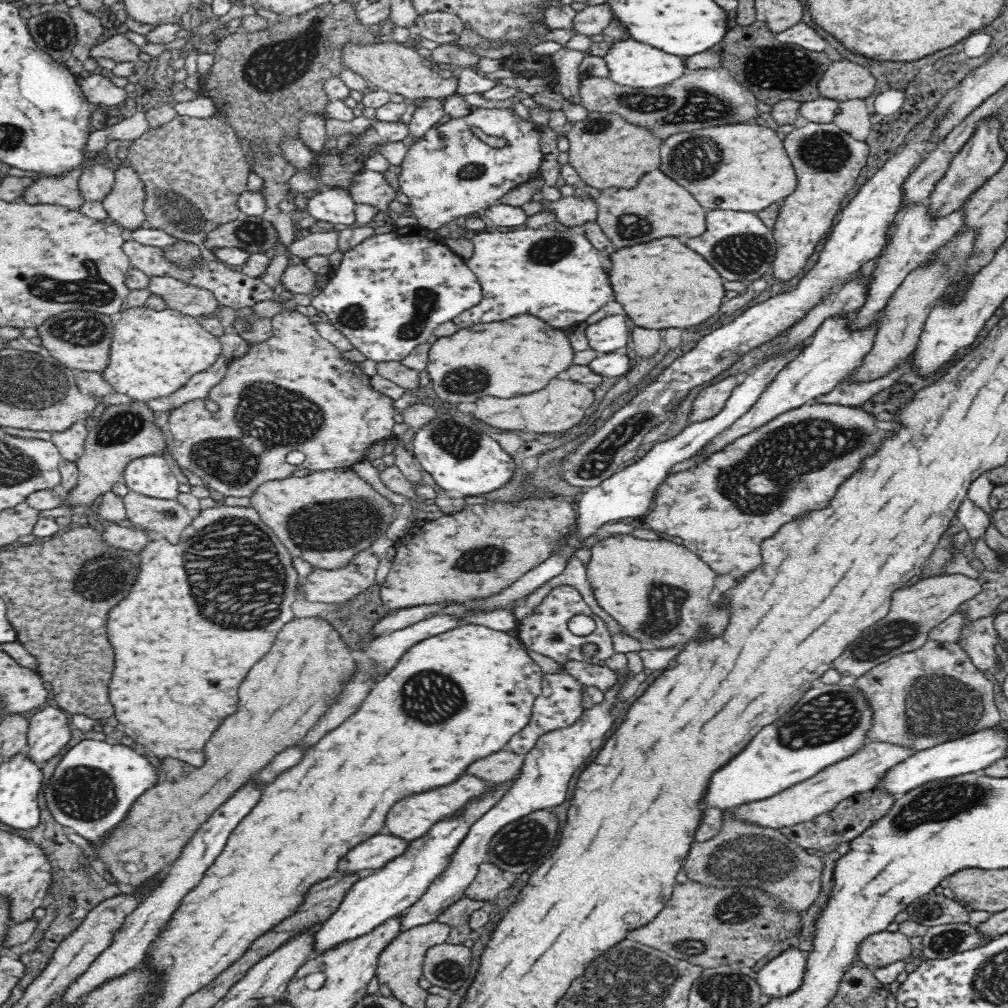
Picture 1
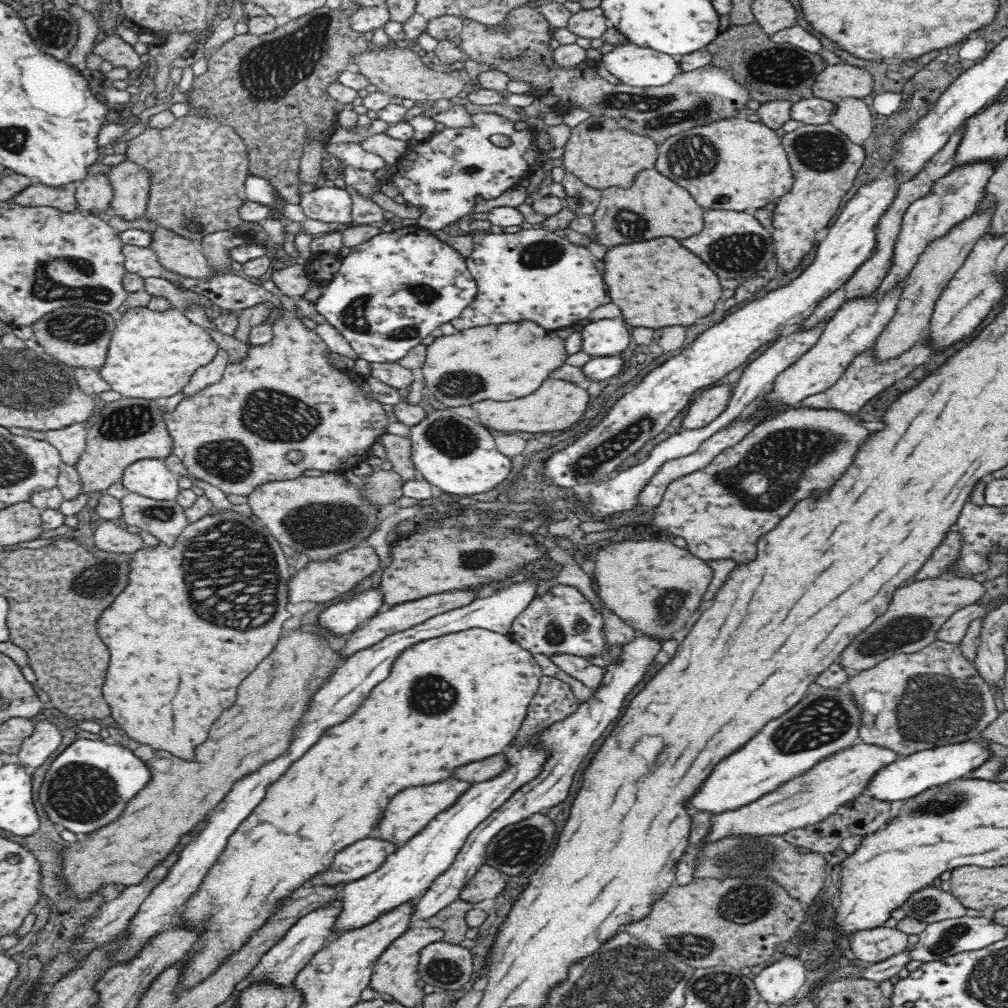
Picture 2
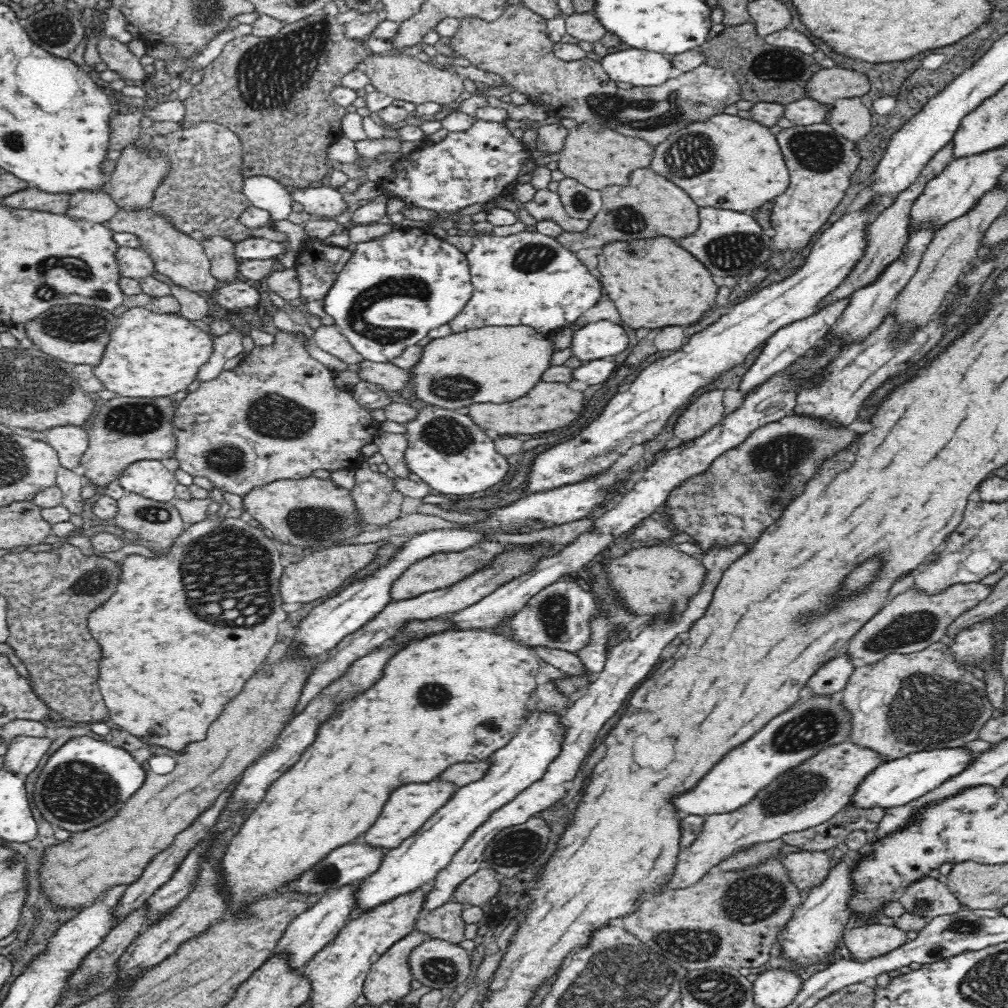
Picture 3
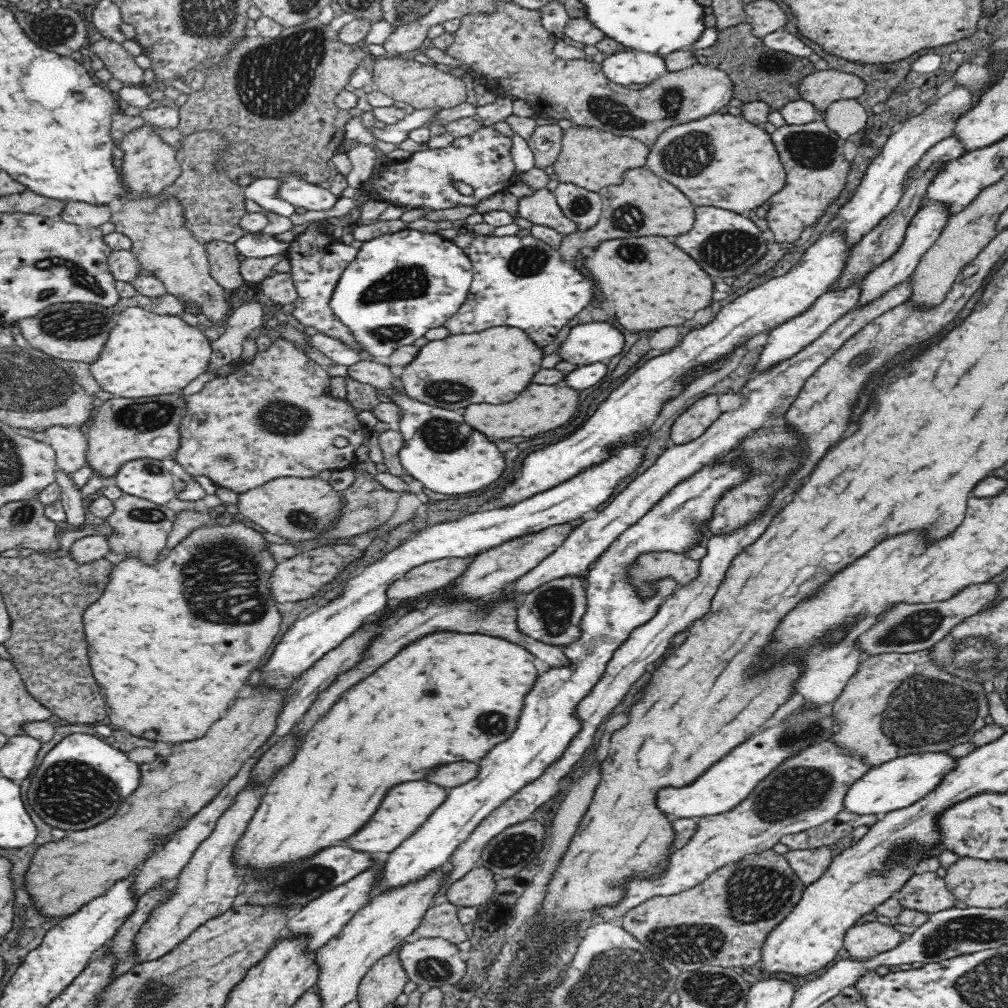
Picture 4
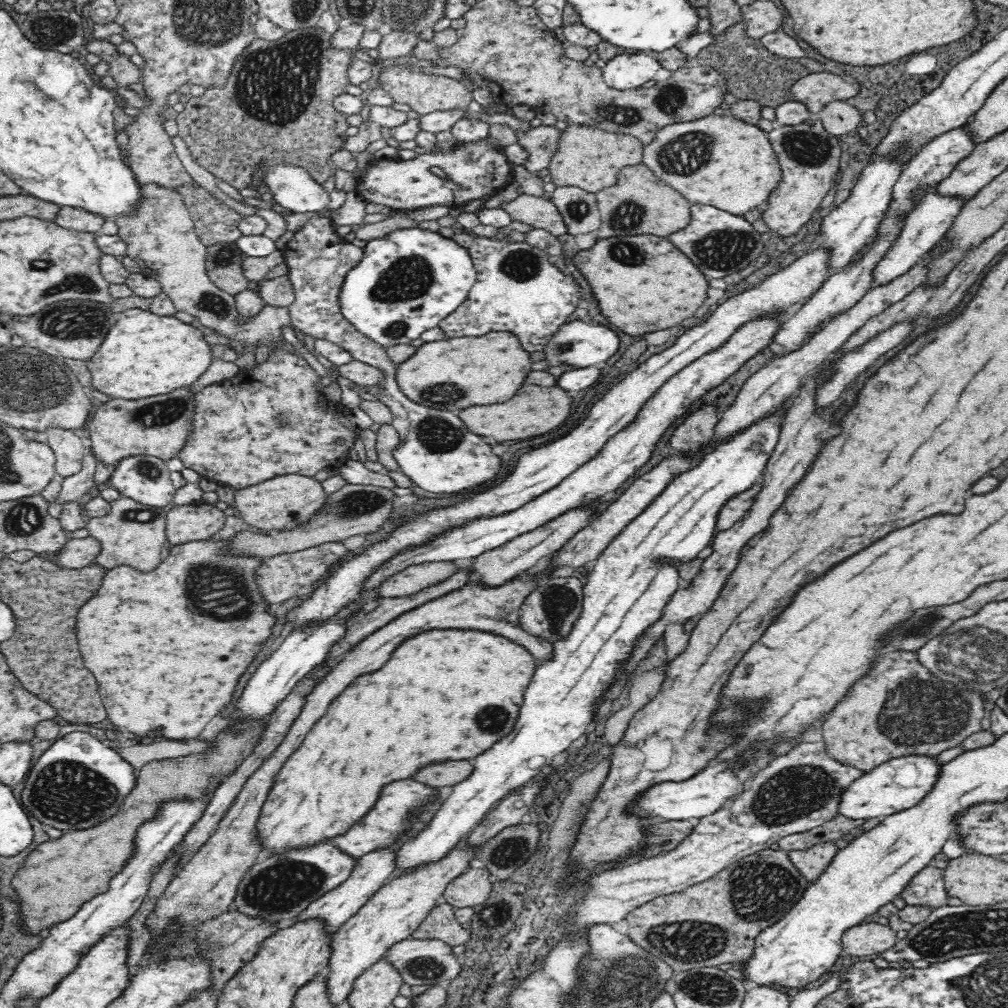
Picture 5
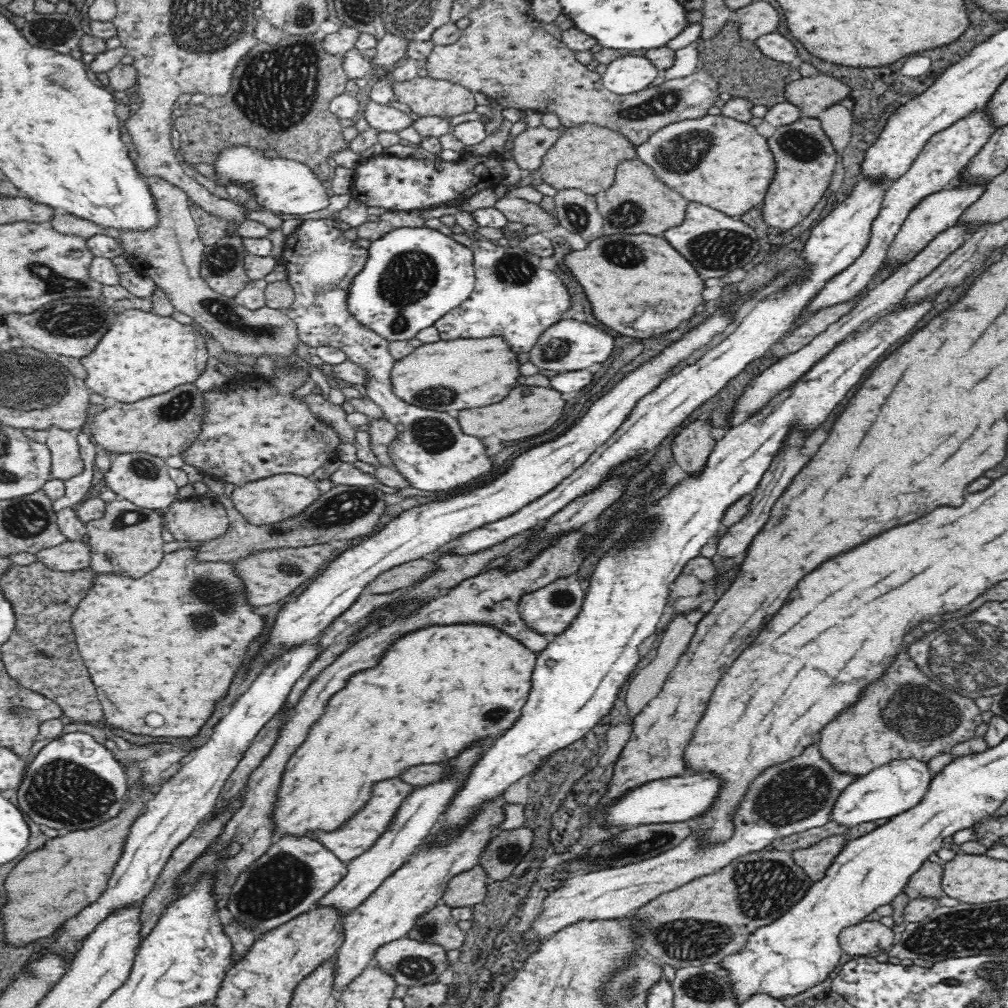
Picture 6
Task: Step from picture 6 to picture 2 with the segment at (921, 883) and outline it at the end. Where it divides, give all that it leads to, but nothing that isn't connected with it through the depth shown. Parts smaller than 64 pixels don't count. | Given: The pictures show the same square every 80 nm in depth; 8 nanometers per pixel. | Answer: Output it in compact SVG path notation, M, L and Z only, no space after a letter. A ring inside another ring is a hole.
M934 884L918 888L902 902L901 908L910 918L926 924L966 914L966 907L952 893Z

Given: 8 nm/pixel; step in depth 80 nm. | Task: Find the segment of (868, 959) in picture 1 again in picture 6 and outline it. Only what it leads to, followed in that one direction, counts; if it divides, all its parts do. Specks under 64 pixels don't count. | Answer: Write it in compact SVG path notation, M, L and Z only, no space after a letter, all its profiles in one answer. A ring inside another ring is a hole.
M876 920L862 921L842 928L839 936L841 949L852 956L864 956L888 949L894 940L892 929Z

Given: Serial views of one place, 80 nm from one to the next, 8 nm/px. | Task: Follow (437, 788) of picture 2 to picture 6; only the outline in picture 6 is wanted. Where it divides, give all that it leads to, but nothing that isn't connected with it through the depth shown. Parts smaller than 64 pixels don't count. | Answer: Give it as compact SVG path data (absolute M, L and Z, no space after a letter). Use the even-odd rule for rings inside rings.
M398 778L382 780L382 782L374 784L372 796L370 796L370 800L366 802L366 806L364 806L360 812L356 812L344 826L340 826L340 828L334 830L334 832L310 832L308 836L310 836L310 838L316 838L318 843L322 843L332 855L346 864L353 858L366 852L368 848L372 848L375 840L380 838L380 835L386 830L386 826L390 823L390 820L394 818L394 814L396 814L396 811L400 808L402 800L412 792L412 788L414 788L414 785L406 784L406 782L398 780Z

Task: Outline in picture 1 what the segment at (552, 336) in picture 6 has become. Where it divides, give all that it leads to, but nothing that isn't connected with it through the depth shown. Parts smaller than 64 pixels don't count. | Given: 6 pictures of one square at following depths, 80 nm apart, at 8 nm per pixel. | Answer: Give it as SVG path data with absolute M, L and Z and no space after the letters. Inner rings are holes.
M606 316L584 329L588 339L589 348L597 354L616 353L619 348L624 348L631 337L626 326L626 318L620 316Z

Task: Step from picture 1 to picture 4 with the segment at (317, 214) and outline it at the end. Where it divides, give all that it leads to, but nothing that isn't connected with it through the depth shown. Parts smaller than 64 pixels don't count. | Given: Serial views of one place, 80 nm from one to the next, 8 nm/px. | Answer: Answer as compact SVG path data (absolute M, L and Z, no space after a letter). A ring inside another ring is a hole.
M295 172L276 179L280 181L278 196L296 209L330 210L336 204L336 196L329 189L304 180Z

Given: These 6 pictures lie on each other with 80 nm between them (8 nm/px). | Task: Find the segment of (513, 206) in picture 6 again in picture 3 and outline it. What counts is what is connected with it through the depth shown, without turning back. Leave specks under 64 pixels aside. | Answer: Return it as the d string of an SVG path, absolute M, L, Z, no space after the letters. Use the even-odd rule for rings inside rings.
M540 189L533 198L520 203L537 222L552 221L561 232L582 232L588 228L588 221L578 220L566 214L558 194L549 189Z

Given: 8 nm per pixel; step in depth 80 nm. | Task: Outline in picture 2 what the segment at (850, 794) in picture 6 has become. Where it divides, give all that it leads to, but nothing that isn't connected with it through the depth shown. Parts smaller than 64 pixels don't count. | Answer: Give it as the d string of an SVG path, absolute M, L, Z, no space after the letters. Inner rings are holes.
M982 739L914 752L910 756L894 760L889 766L880 768L864 788L864 793L884 803L897 800L904 802L906 799L912 799L913 796L928 791L929 788L949 783L976 771L990 756L992 752L988 750L988 741Z

